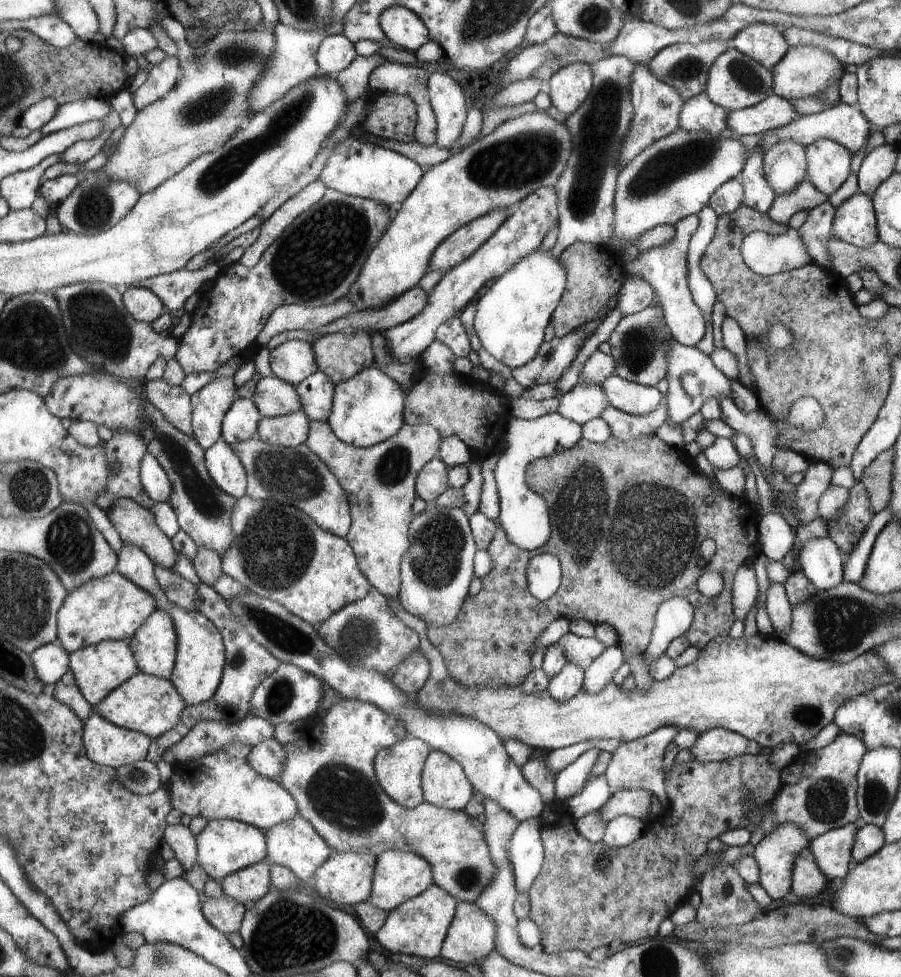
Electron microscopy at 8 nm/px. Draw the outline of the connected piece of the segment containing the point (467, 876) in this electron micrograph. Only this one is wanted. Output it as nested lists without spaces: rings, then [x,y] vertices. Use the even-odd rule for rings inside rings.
[[[342,698],[342,700],[339,700],[327,711],[306,720],[301,728],[301,737],[295,743],[283,745],[285,751],[288,753],[288,759],[286,759],[285,767],[279,777],[279,783],[294,796],[297,800],[299,814],[305,817],[306,820],[311,821],[314,828],[317,829],[317,831],[327,840],[328,844],[330,844],[332,850],[338,852],[354,851],[355,853],[362,853],[364,849],[367,849],[368,851],[379,853],[387,851],[388,849],[398,849],[407,853],[416,853],[418,856],[424,857],[432,865],[434,882],[443,889],[446,889],[446,892],[449,892],[453,897],[456,897],[459,901],[468,901],[471,903],[474,903],[480,898],[485,888],[493,882],[494,878],[496,878],[497,872],[497,866],[493,862],[493,858],[489,852],[488,842],[486,842],[484,816],[482,816],[482,818],[472,817],[463,810],[453,811],[426,802],[422,802],[414,808],[404,808],[401,804],[398,804],[397,801],[392,800],[386,792],[380,788],[380,781],[377,779],[376,775],[376,758],[382,749],[390,748],[392,745],[395,745],[397,742],[400,742],[409,736],[409,731],[402,720],[396,715],[387,713],[378,705],[356,699]]]

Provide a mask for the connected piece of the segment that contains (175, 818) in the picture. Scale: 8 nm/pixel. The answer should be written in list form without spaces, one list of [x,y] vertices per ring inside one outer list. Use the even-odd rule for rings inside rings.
[[[174,808],[174,812],[170,812],[170,826],[164,832],[164,841],[172,847],[176,853],[175,858],[181,862],[186,872],[197,863],[197,840],[189,827],[180,823],[182,816],[178,809]]]

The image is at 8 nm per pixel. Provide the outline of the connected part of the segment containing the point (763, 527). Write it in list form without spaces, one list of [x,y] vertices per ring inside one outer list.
[[[767,513],[761,516],[760,524],[761,544],[760,551],[764,553],[772,561],[780,561],[790,550],[793,549],[796,539],[796,532],[788,525],[788,522],[782,517],[780,513]]]

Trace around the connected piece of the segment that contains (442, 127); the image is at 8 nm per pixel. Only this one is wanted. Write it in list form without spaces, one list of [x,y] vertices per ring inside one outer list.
[[[434,71],[427,82],[429,97],[437,120],[439,147],[450,147],[466,120],[466,102],[460,84],[444,72]]]

